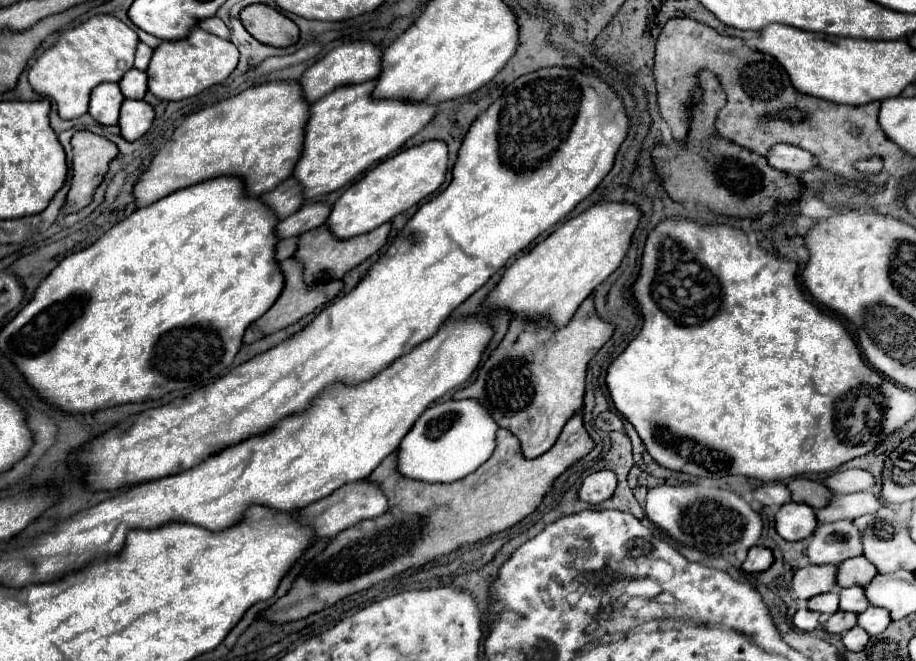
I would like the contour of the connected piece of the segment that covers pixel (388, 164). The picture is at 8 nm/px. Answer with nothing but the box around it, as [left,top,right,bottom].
[328,141,448,237]

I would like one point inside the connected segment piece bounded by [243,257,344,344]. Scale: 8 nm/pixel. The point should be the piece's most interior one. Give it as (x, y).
(298, 299)

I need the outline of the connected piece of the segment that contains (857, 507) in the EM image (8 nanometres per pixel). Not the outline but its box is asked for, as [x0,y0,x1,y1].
[816,493,882,523]

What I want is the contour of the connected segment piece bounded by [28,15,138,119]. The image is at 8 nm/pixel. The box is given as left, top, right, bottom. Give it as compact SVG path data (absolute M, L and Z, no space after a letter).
M94 15L88 21L68 29L58 43L46 49L28 71L32 89L44 97L52 97L62 119L76 119L88 113L90 93L96 85L106 81L120 81L134 63L138 35L120 19L112 15Z

